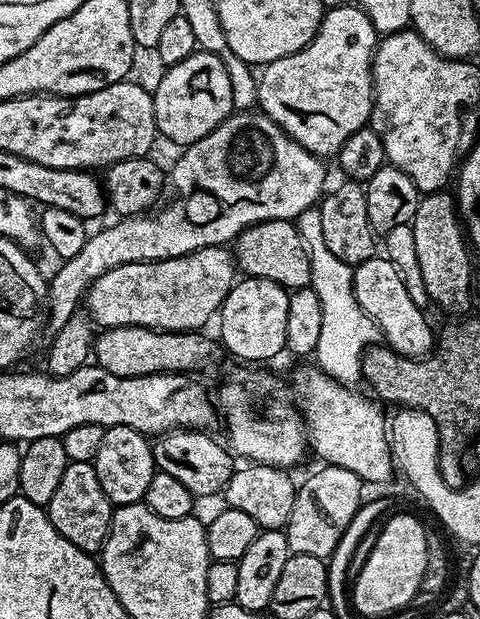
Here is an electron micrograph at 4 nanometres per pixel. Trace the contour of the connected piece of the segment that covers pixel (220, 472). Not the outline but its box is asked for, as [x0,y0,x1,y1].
[152,429,234,499]

